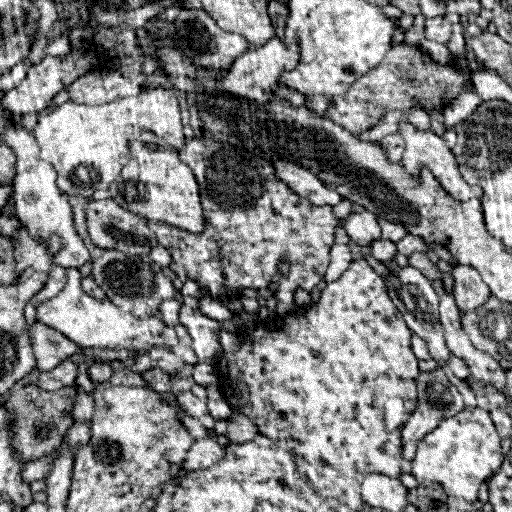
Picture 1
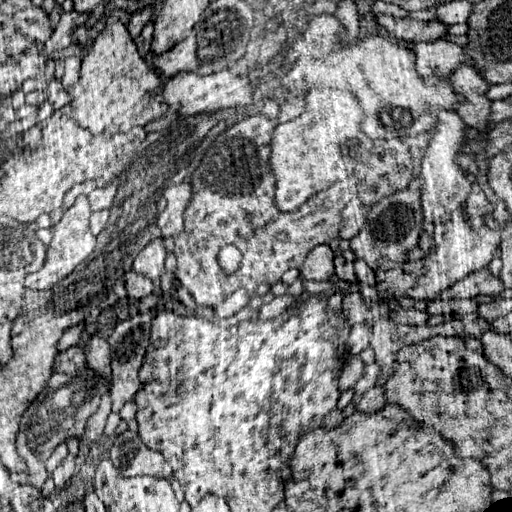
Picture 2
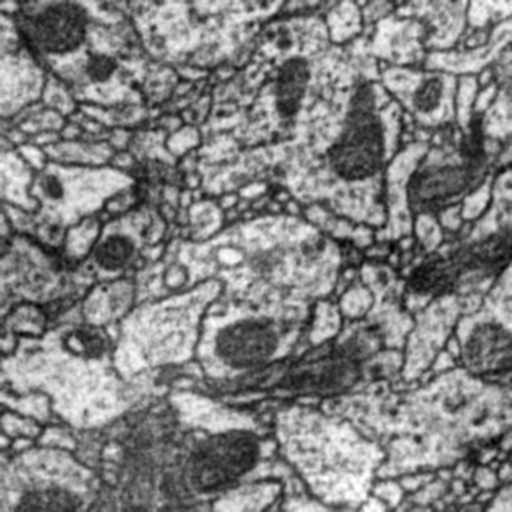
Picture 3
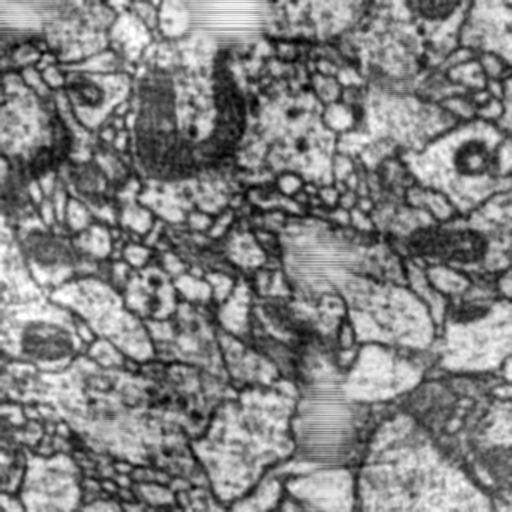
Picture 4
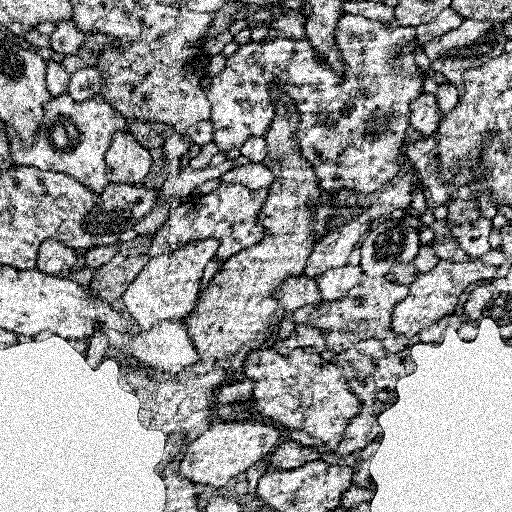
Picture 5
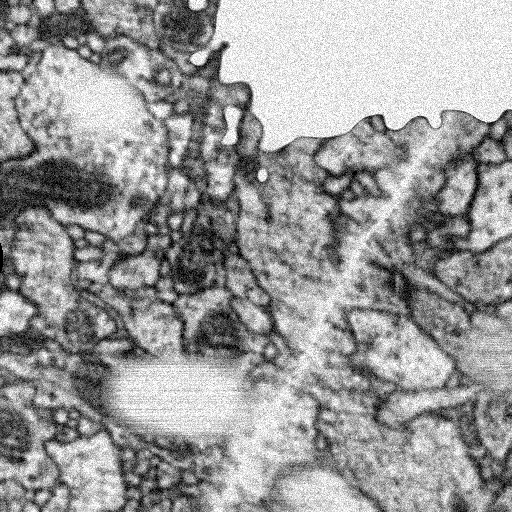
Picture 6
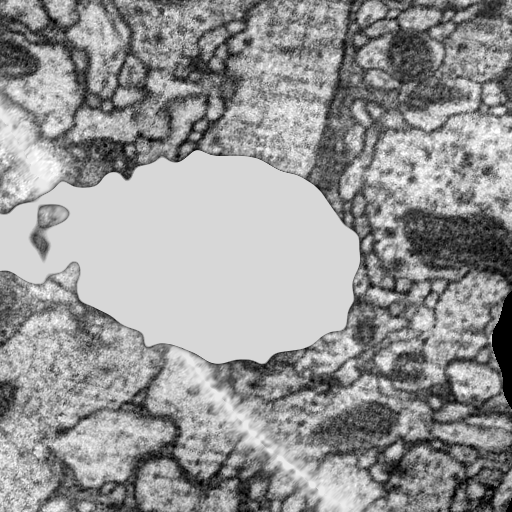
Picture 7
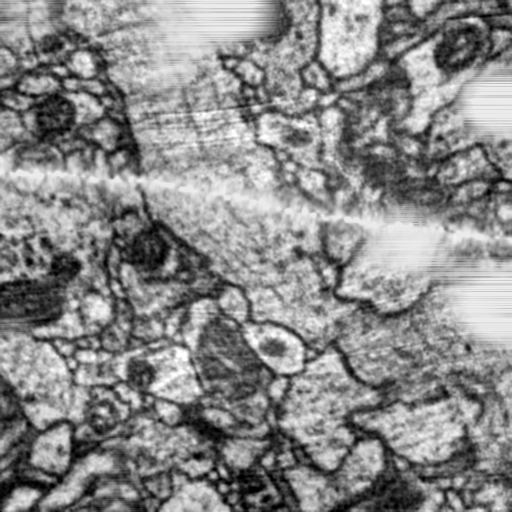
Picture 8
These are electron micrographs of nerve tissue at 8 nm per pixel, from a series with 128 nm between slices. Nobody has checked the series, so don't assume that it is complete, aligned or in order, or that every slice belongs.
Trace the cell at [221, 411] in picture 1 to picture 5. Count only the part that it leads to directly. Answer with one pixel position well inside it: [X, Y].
[216, 63]

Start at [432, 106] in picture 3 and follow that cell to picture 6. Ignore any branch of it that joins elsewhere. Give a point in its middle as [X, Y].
[154, 77]

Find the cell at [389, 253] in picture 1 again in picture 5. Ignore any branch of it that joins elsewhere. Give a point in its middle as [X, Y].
[404, 274]

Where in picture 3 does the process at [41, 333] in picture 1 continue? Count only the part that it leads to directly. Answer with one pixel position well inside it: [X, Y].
[67, 152]

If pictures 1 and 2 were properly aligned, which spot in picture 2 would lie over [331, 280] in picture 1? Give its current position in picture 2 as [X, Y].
[196, 313]

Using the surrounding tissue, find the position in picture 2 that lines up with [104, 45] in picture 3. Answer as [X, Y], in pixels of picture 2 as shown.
[467, 400]

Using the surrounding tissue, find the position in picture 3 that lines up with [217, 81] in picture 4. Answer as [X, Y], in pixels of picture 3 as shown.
[296, 89]

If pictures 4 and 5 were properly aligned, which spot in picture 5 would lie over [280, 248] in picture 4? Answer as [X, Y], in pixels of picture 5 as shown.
[273, 220]

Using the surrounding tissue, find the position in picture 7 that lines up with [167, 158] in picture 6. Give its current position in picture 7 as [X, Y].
[386, 185]

